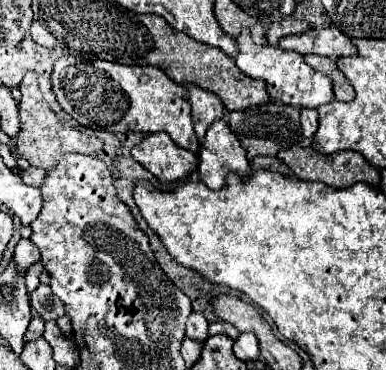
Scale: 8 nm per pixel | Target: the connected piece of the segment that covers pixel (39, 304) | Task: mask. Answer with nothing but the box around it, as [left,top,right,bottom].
[29,285,65,321]

